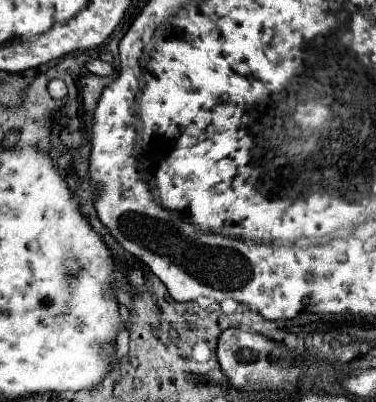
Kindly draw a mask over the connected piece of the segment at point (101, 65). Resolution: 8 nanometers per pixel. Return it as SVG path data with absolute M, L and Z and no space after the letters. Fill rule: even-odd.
M89 60L87 64L85 64L85 68L87 70L91 70L93 74L99 74L99 76L107 76L107 74L111 74L113 72L113 66L111 64L107 64L107 62L103 62L103 60Z

